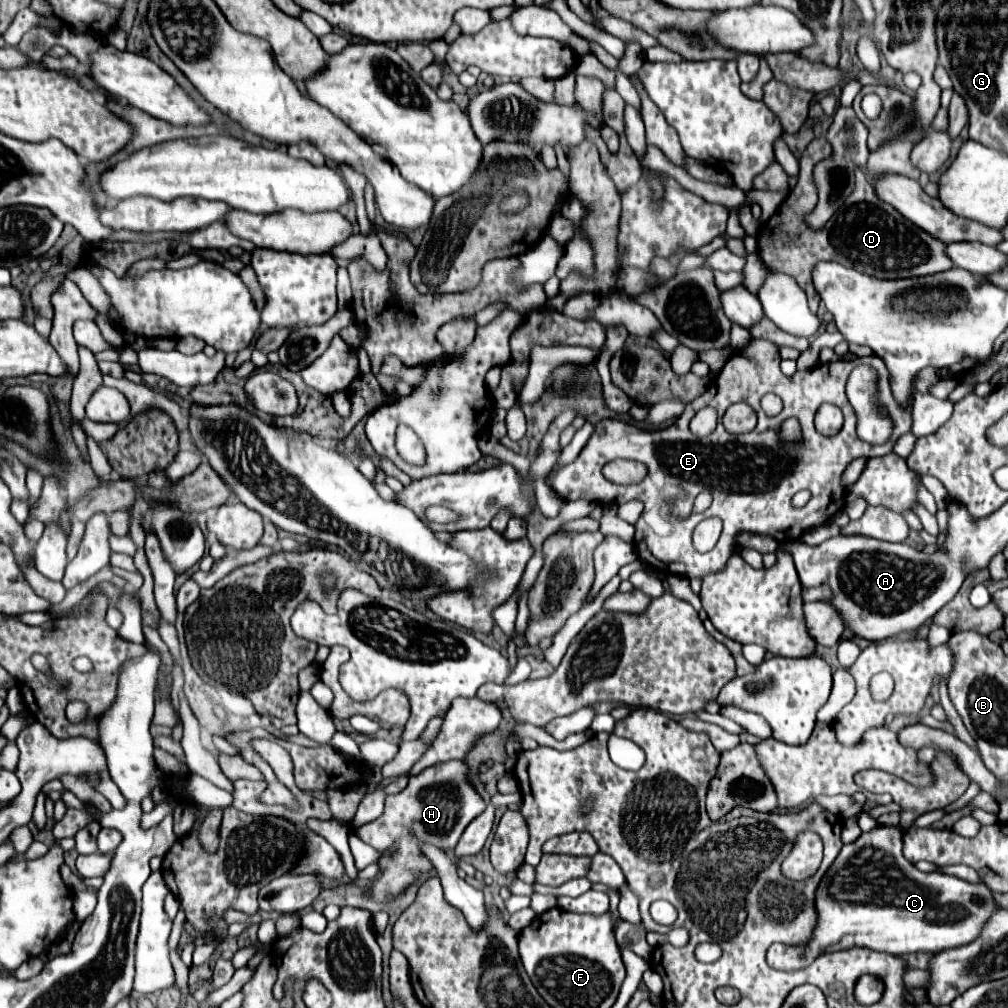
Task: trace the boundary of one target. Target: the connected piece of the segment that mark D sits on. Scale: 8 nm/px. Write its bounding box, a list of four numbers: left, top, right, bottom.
[757,189,951,311]

